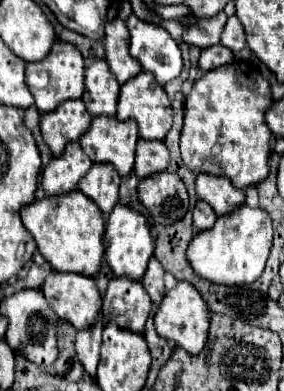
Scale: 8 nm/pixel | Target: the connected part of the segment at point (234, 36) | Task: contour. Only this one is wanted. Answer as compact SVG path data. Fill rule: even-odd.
M229 16L229 18L227 18L225 30L221 32L221 44L227 46L227 48L233 50L233 52L245 48L245 32L243 32L241 22L239 22L235 16Z

